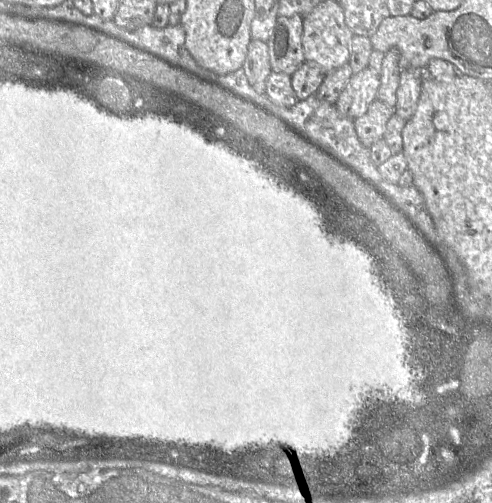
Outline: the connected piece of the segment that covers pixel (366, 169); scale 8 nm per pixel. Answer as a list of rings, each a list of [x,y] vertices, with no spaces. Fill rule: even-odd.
[[[313,94],[305,100],[299,100],[292,107],[283,107],[274,102],[268,107],[275,112],[275,116],[286,122],[292,129],[351,168],[376,189],[379,181],[383,182],[384,179],[381,177],[378,167],[370,157],[370,148],[365,147],[356,134],[354,120],[342,116],[335,105],[329,104]]]

